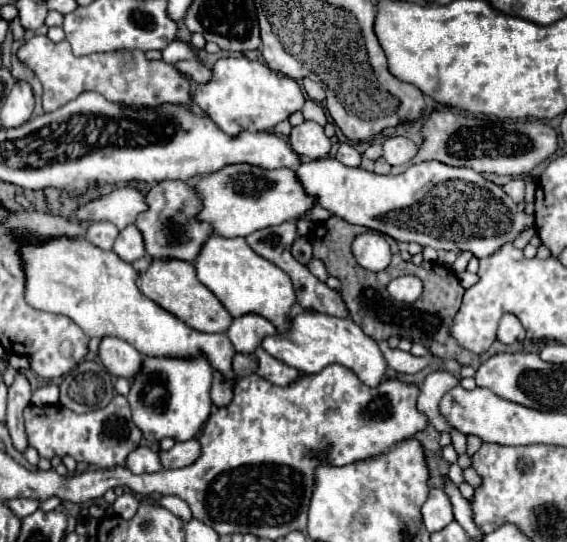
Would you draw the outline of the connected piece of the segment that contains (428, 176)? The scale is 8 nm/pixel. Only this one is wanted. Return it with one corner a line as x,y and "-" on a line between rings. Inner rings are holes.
317,159
301,163
297,177
309,195
317,195
321,207
353,225
381,231
395,241
415,241
423,247
431,245
433,249
447,251
471,251
477,259
495,253
505,241
513,241
523,229
533,225
529,215
517,213
513,209
505,211
501,203
505,191
469,167
451,167
439,161
423,161
419,165
411,165
403,175
377,175
361,167
345,167
335,159

